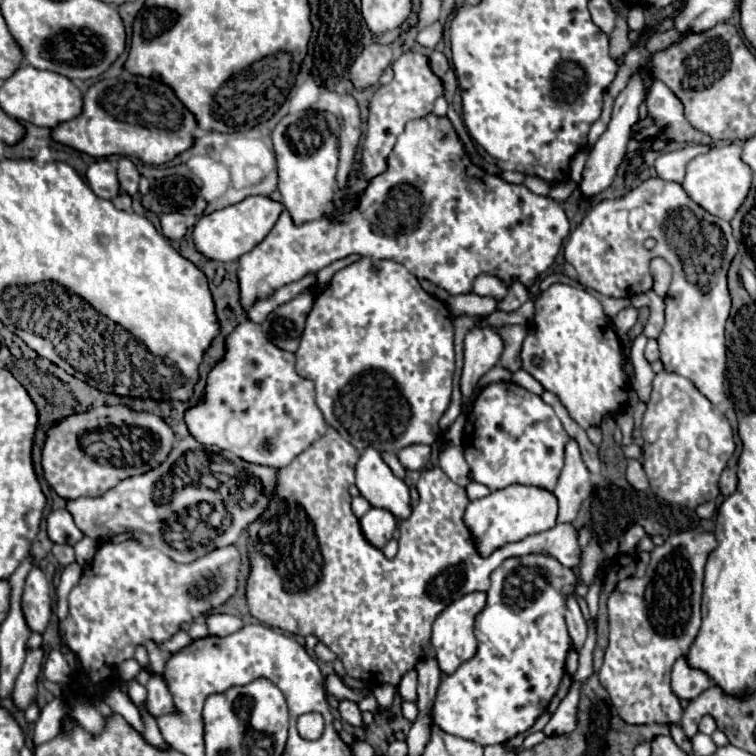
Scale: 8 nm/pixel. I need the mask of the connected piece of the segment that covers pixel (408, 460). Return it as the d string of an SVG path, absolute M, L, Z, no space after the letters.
M414 444L414 446L406 446L398 452L398 458L402 462L402 466L406 470L422 470L428 466L428 458L430 458L430 446L424 444Z

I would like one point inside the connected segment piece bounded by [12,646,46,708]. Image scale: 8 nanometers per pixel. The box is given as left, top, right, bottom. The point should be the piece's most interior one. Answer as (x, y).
(27, 682)

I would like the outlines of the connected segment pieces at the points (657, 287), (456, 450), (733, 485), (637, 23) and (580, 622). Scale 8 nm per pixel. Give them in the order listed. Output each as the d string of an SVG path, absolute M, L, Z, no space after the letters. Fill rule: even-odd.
M654 258L650 262L650 272L652 272L652 278L654 278L654 288L652 290L658 296L664 298L668 288L670 288L670 282L672 282L672 268L670 268L670 264L666 260L662 260L662 258Z
M448 446L440 454L438 464L454 484L458 484L458 486L468 486L470 484L470 466L466 466L462 446Z
M726 468L726 470L722 472L722 478L720 478L720 492L722 492L724 496L730 496L730 494L734 494L736 488L738 488L738 476L736 476L736 470Z
M632 4L628 12L628 26L633 31L643 31L645 27L644 7L641 4Z
M574 594L566 596L566 624L568 624L570 638L574 642L574 648L580 650L586 640L586 634L588 634L588 622L584 620L584 616L580 612L580 606L578 606L578 600Z

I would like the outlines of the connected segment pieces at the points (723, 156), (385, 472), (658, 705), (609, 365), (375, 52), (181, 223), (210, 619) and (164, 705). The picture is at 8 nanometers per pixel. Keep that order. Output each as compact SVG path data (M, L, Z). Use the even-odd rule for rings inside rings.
M728 144L728 146L712 148L710 152L700 154L686 164L686 178L682 182L682 188L698 206L702 206L706 212L722 220L734 218L736 210L740 208L740 204L744 202L750 190L752 170L740 160L740 154L742 154L742 148L738 144Z
M362 450L356 462L356 486L372 506L390 510L398 520L410 516L408 486L394 476L386 462L382 462L378 450Z
M680 532L668 536L662 546L652 550L652 564L646 574L642 578L632 576L620 580L610 594L610 642L598 678L624 722L680 722L684 710L680 706L680 698L670 686L670 670L676 658L690 650L700 630L704 564L714 548L716 540L708 532Z
M555 283L536 298L536 318L534 318L534 342L526 342L522 346L522 368L532 374L548 392L554 392L568 414L582 426L598 426L600 420L610 414L618 412L628 402L626 390L626 374L624 374L624 358L620 340L604 316L600 302L581 285ZM534 358L542 358L542 364L532 364Z
M372 44L362 50L349 73L354 86L359 86L359 90L370 87L378 82L378 76L386 66L392 62L392 50L388 46Z
M174 212L174 214L162 214L160 222L162 222L162 234L166 238L170 238L170 240L184 238L184 234L188 232L186 218L182 214L178 214L178 212Z
M210 612L204 616L204 622L208 626L208 632L212 636L228 636L244 626L244 622L232 614L222 614L222 612Z
M162 688L162 692L150 694L146 702L148 702L148 710L152 712L152 716L158 716L158 714L172 714L172 712L174 712L172 696L170 696L164 688Z

